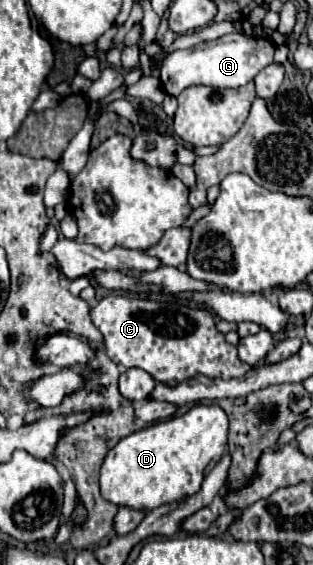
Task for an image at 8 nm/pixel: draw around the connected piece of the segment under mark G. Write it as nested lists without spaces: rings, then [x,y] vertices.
[[[234,33],[232,37],[200,43],[192,49],[174,51],[162,63],[162,87],[168,95],[180,95],[186,87],[192,85],[212,85],[212,87],[242,87],[252,81],[264,67],[272,63],[274,45],[266,37],[246,37],[242,33]]]

